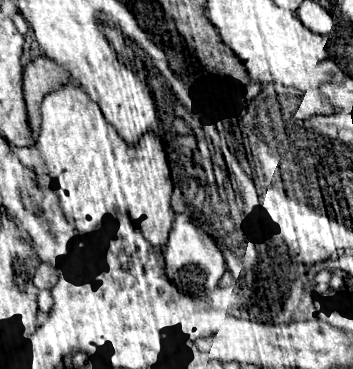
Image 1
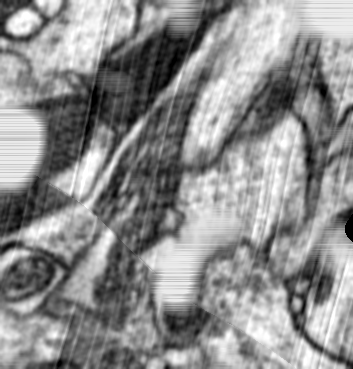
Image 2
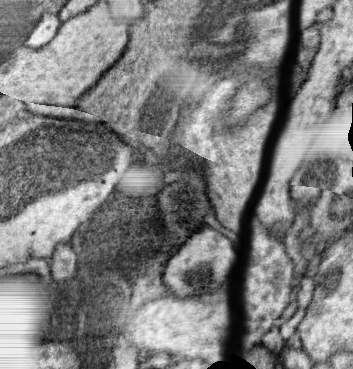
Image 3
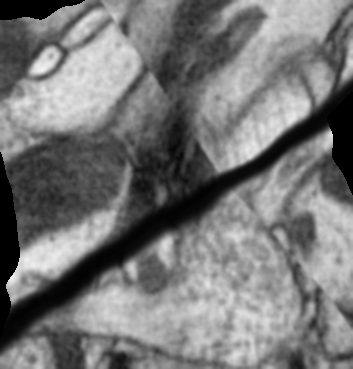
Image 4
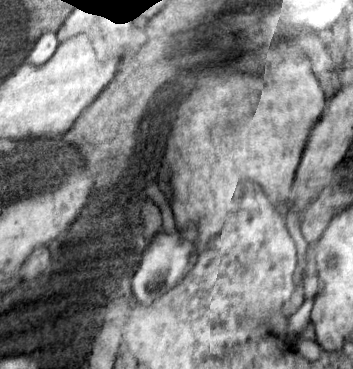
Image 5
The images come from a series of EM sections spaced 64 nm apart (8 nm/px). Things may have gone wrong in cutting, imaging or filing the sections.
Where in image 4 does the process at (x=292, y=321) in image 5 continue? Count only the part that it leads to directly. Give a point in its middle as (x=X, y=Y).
(x=310, y=312)

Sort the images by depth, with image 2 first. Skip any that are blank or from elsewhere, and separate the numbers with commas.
2, 1, 4, 3, 5

